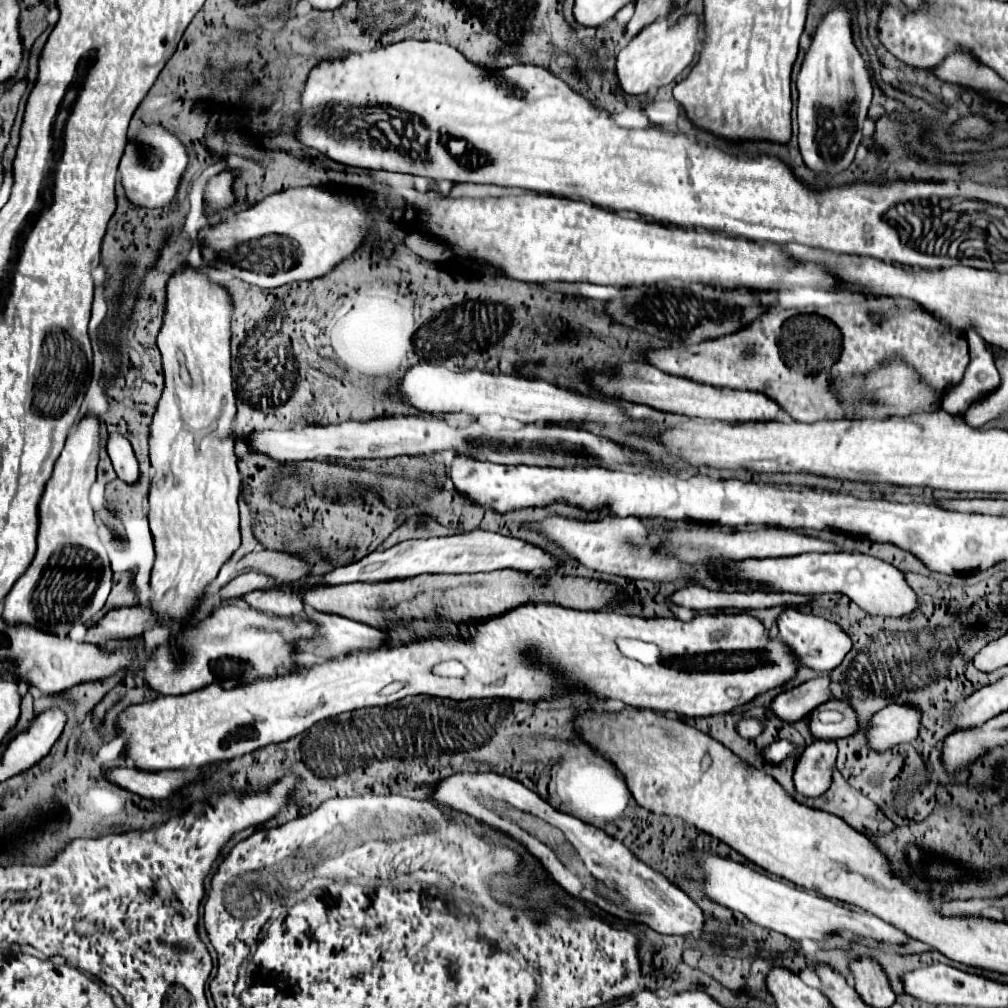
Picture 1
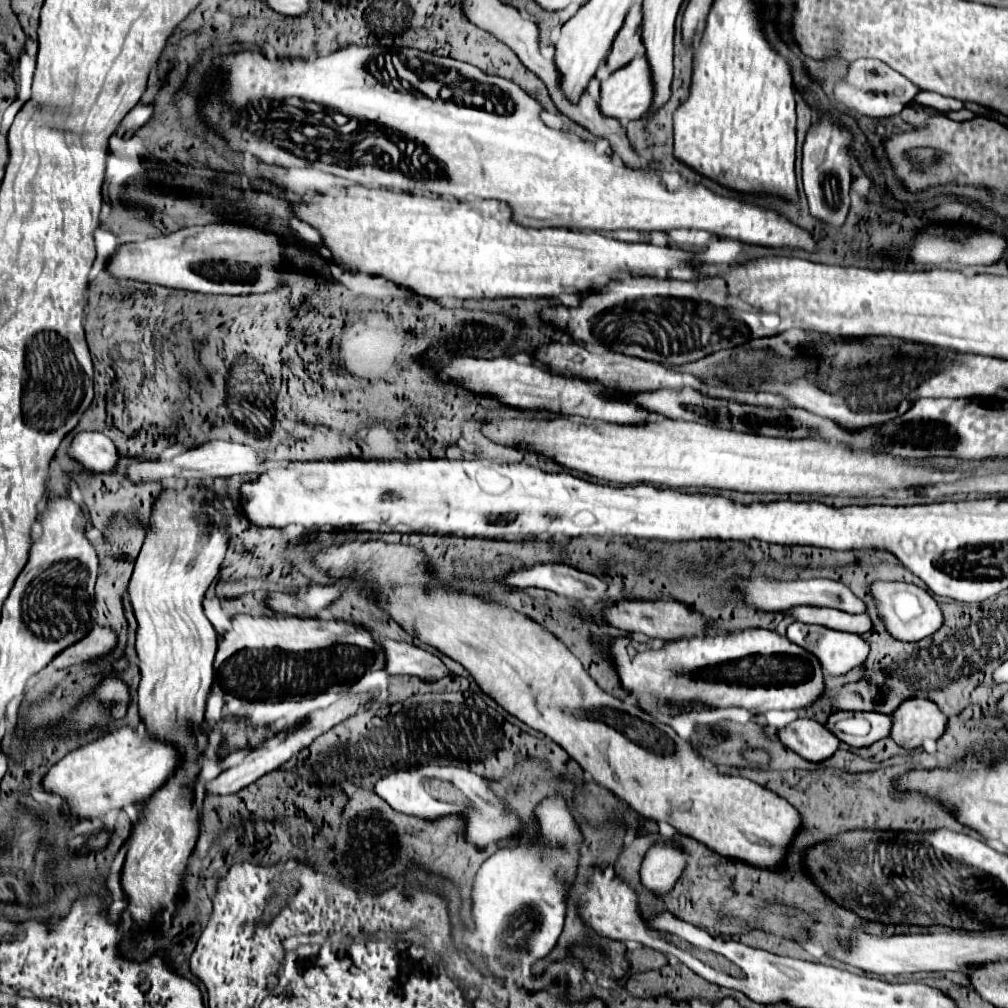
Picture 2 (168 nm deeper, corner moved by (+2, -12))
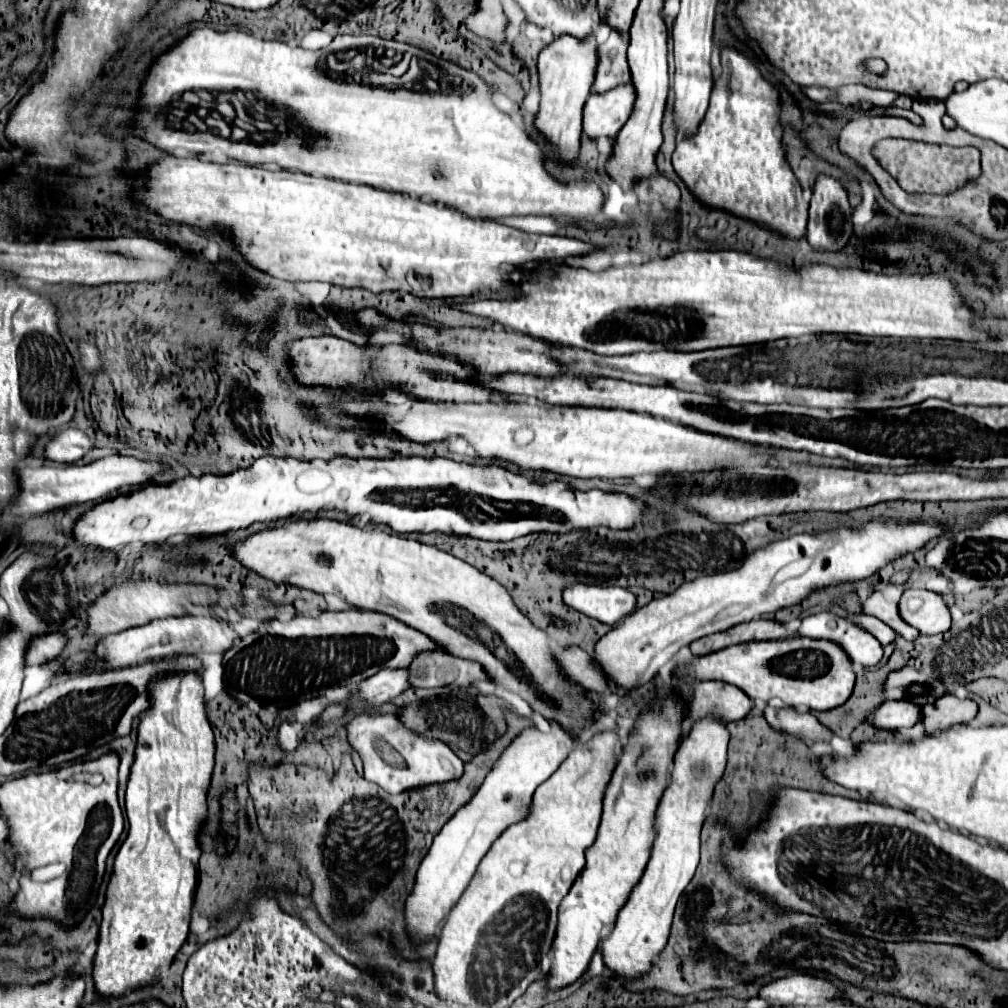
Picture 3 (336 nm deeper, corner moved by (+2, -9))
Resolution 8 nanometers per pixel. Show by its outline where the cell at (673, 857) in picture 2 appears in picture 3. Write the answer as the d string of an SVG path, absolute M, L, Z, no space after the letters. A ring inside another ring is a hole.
M713 715L697 719L691 725L689 735L681 741L679 751L675 753L669 787L657 811L657 837L651 859L639 885L619 911L613 933L601 947L603 963L613 979L603 985L603 991L609 991L615 983L629 985L635 979L645 977L651 971L655 957L667 945L675 905L699 865L699 831L705 821L705 809L713 795L713 787L721 779L727 765L727 743L727 725Z

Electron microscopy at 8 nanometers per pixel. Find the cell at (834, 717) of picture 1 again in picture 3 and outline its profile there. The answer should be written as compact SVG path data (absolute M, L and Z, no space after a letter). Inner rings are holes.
M887 701L869 717L869 721L883 729L913 727L921 721L921 707L907 701Z

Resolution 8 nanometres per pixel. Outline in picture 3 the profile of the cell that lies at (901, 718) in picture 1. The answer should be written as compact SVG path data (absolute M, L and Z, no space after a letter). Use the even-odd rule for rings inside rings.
M943 695L931 705L925 705L921 723L925 725L927 733L945 731L959 723L969 723L977 715L977 703L973 699L957 699L955 695Z

